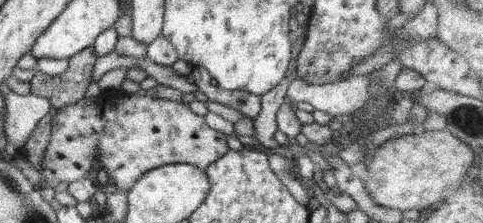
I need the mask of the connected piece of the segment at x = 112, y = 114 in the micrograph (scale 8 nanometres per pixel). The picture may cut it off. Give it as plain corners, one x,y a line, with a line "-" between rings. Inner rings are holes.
102,90
92,99
82,97
74,104
66,105
53,115
51,122
51,139
46,147
42,160
41,174
44,185
56,186
61,182
69,184
84,177
89,177
94,166
94,159
100,160
102,169
106,169
108,177
114,179
116,189
130,191
132,185
142,178
142,174
164,164
193,164
205,170
209,164
218,160
229,151
226,144
227,135
210,128
203,116
190,110
188,104
164,100
152,93
139,96
122,95
114,90

